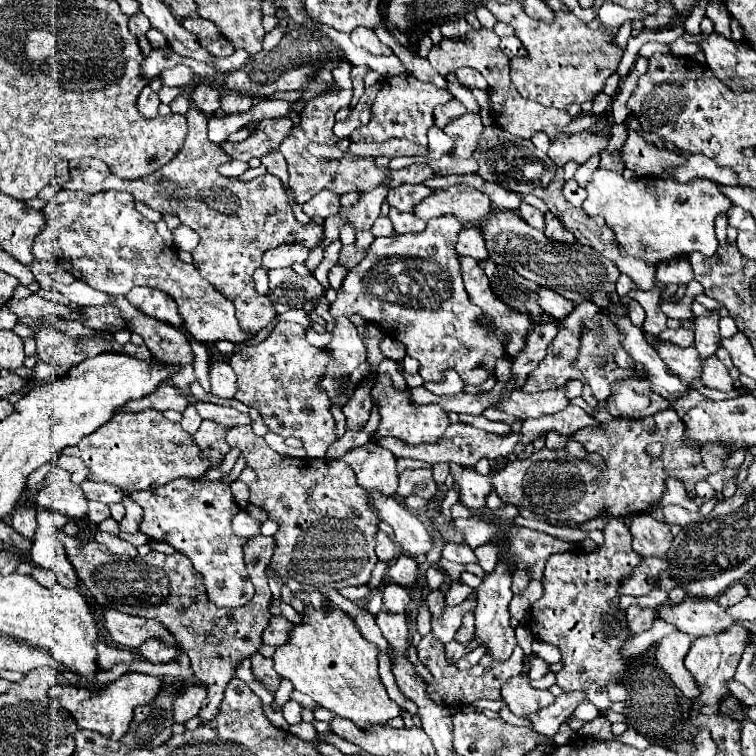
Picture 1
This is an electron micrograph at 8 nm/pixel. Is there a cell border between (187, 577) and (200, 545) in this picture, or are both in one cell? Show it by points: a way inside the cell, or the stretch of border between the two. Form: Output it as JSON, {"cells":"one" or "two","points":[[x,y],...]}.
{"cells":"two","points":[[177,551],[189,557],[195,570],[203,576],[203,586],[208,594],[208,599],[219,607],[233,608]]}

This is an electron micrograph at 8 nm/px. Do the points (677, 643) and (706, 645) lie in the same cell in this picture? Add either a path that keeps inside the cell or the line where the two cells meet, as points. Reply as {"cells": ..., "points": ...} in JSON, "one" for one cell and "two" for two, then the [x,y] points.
{"cells":"two","points":[[690,699],[698,698],[698,695],[701,695],[701,689],[696,681],[694,681],[694,676],[687,670],[685,663],[692,639]]}

